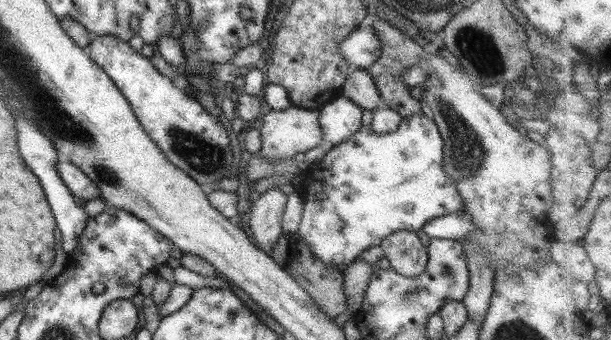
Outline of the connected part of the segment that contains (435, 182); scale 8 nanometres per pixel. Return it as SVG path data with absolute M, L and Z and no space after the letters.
M427 112L406 116L400 122L396 131L386 133L375 132L370 129L369 125L365 124L360 128L358 133L355 133L346 141L343 141L340 145L328 148L328 153L324 159L310 165L308 170L302 174L303 186L301 190L297 191L305 202L303 216L296 233L303 243L310 248L313 256L316 256L322 263L330 264L332 267L338 268L344 273L347 265L350 265L362 252L368 248L379 246L382 240L388 237L388 235L392 235L392 233L396 233L397 231L417 232L429 221L444 215L450 215L463 208L463 197L460 195L455 183L452 183L451 177L447 176L446 170L442 166L444 166L444 140L442 139L436 122Z

